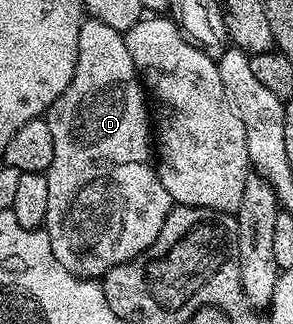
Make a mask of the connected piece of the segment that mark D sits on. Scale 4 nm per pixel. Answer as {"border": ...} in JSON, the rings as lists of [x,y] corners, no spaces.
{"border":[[[86,17],[79,28],[79,56],[71,84],[43,117],[55,140],[55,156],[45,171],[48,187],[43,229],[51,240],[51,252],[76,278],[100,279],[111,268],[139,256],[159,236],[163,220],[175,203],[163,188],[157,167],[151,161],[151,114],[145,111],[147,94],[127,52],[122,31]]]}

